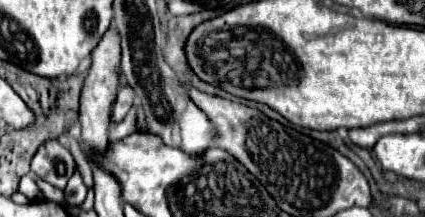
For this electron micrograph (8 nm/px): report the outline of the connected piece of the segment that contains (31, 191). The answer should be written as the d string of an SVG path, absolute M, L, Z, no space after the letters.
M24 175L24 177L20 179L18 191L22 191L30 201L34 201L34 199L40 199L40 197L42 197L42 195L40 195L40 189L38 189L38 185L36 185L36 181L32 179L32 175Z

